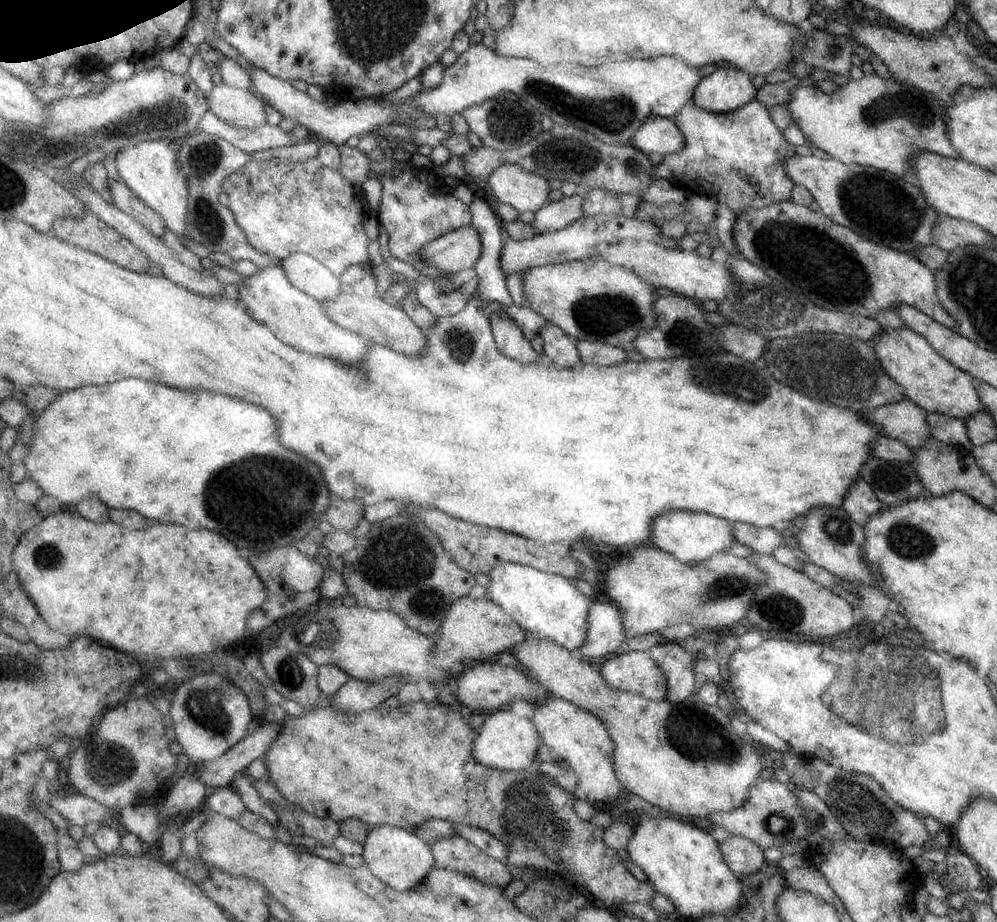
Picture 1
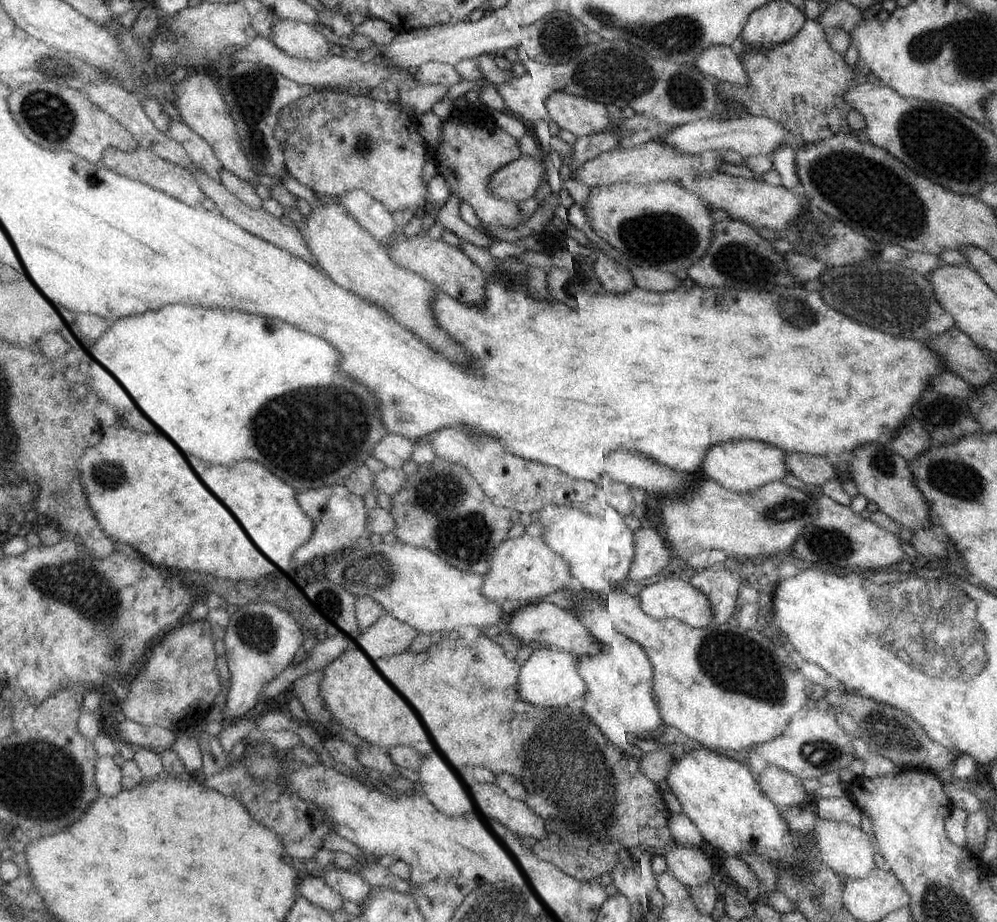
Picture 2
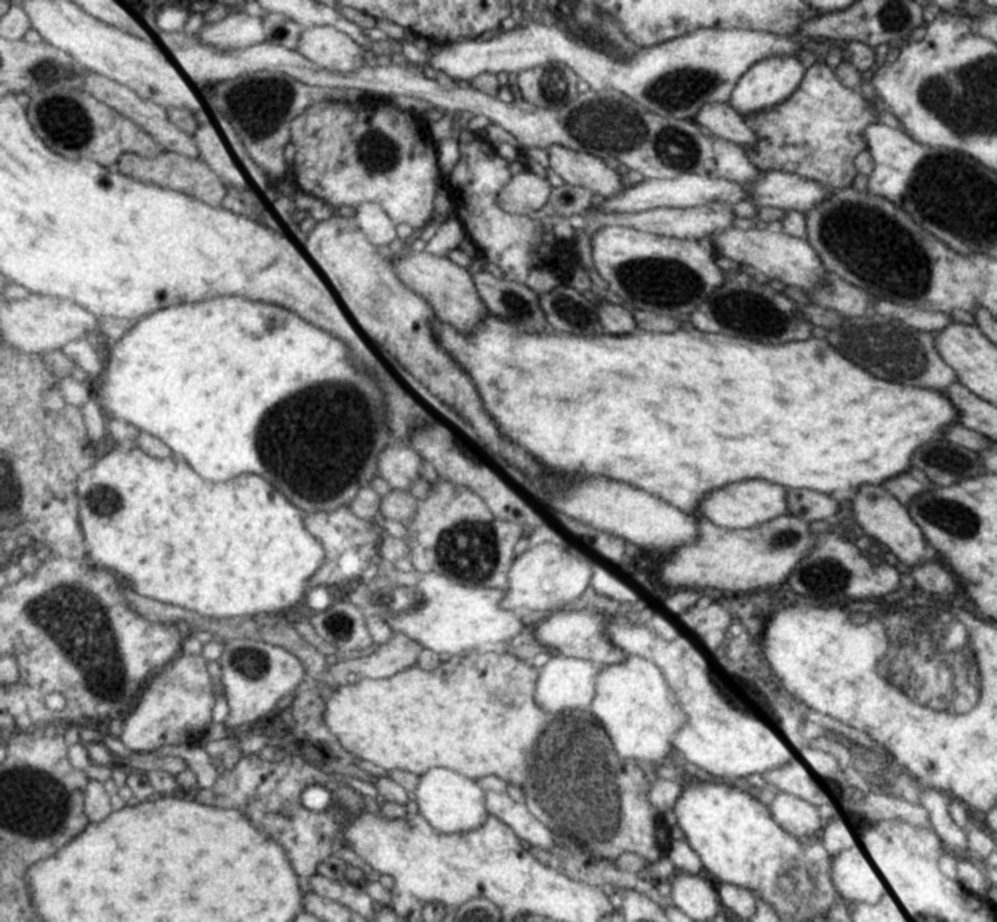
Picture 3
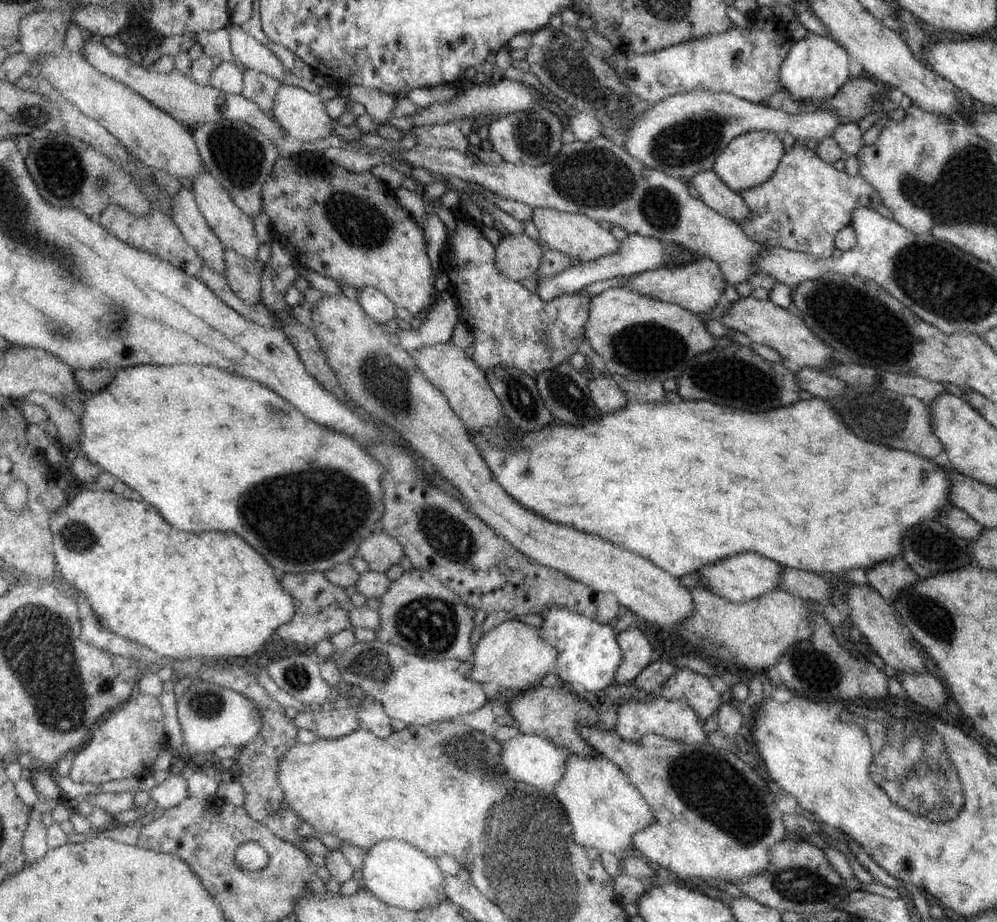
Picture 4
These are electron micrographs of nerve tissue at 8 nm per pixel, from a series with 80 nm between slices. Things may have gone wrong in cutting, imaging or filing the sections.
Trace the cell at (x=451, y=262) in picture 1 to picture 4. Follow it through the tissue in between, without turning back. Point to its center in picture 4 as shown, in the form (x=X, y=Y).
(x=519, y=257)

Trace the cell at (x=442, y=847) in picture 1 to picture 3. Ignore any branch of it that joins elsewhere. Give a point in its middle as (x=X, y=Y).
(x=526, y=827)

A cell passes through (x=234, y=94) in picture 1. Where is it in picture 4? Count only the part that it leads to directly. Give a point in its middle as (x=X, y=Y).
(x=302, y=115)

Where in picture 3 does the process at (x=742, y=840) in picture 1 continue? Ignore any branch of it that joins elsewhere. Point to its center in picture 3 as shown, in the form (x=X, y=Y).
(x=797, y=817)

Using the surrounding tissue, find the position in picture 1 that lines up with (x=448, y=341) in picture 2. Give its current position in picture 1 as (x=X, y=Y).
(x=401, y=408)

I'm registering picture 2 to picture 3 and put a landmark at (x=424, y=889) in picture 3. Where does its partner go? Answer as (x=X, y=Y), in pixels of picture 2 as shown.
(x=433, y=877)

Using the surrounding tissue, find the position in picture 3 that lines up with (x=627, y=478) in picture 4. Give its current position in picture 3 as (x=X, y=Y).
(x=644, y=414)

